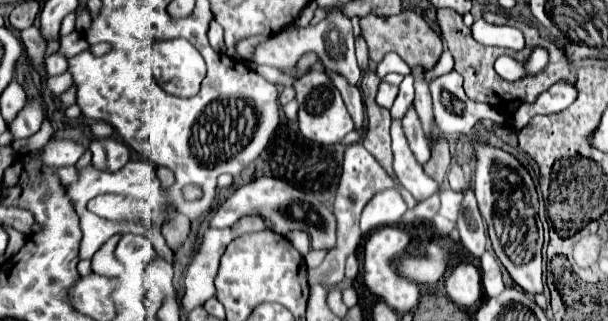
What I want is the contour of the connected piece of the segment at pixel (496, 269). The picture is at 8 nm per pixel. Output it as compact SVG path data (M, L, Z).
M484 252L484 256L480 258L480 268L482 268L482 286L484 286L484 292L488 298L492 296L498 296L504 292L504 282L502 282L502 264L500 260L490 254L490 252Z

